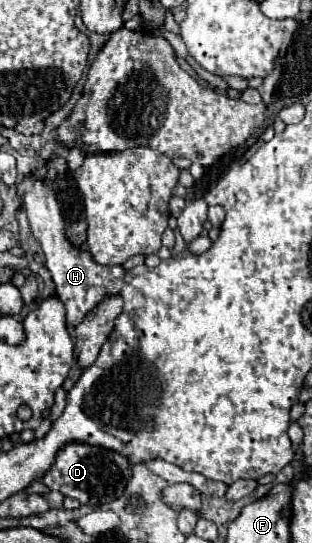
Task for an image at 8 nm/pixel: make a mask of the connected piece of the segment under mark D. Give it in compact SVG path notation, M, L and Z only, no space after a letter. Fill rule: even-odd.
M75 441L59 449L51 469L39 477L39 481L45 487L61 491L65 497L77 499L81 505L105 505L119 499L125 491L127 479L129 479L129 461L121 453Z

